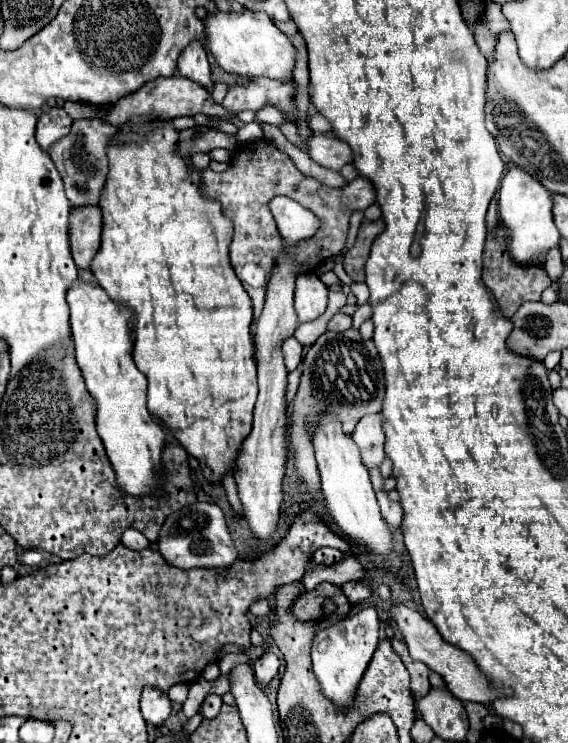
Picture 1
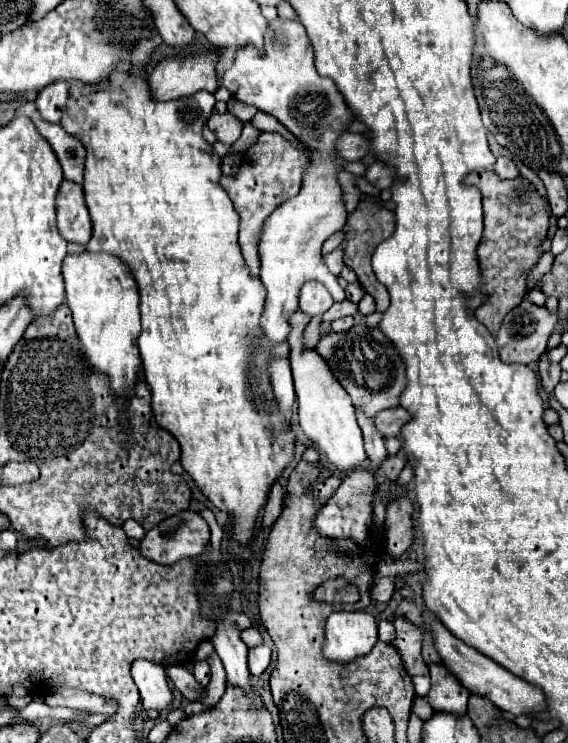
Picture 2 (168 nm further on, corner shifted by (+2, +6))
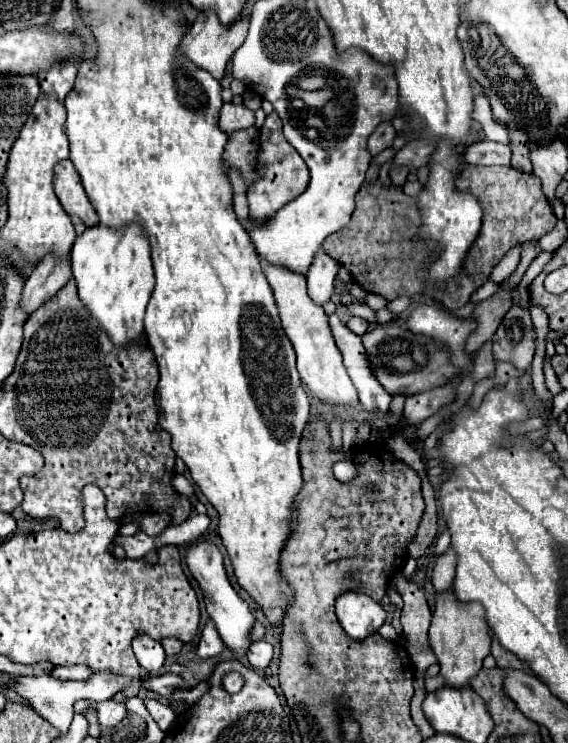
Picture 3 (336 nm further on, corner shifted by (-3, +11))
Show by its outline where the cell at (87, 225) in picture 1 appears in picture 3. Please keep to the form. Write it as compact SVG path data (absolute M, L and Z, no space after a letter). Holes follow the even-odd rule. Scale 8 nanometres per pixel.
M63 159L55 165L53 185L55 185L55 193L57 193L63 209L69 215L77 215L87 227L99 223L97 211L93 209L83 185L81 185L79 173L69 159Z

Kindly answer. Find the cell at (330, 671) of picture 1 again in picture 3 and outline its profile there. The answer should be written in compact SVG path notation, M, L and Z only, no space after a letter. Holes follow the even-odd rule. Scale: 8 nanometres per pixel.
M347 591L337 597L335 607L341 627L353 639L365 639L369 633L375 633L387 617L381 603L365 593Z

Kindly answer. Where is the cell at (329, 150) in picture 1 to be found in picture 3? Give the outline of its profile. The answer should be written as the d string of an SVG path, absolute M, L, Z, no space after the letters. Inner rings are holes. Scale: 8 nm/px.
M381 123L375 133L369 137L369 151L371 155L377 155L381 153L383 149L391 147L393 145L393 139L395 139L395 129L391 123Z

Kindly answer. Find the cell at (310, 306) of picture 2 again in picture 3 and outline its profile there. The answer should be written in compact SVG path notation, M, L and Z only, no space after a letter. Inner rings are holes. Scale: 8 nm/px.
M319 251L313 259L313 265L307 271L307 289L309 297L323 305L325 301L331 299L333 293L333 283L339 271L339 263L335 263L327 253Z

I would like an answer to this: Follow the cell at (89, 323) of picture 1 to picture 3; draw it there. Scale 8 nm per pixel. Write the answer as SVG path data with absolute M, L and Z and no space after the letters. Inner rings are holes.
M93 225L87 227L83 235L79 235L71 247L71 263L73 263L73 277L79 287L79 297L85 301L87 309L93 311L93 317L101 321L101 327L109 333L115 345L127 345L129 341L137 339L143 333L143 315L149 303L155 277L151 265L151 247L147 235L141 231L141 225L123 225L121 229L111 229L107 225Z

